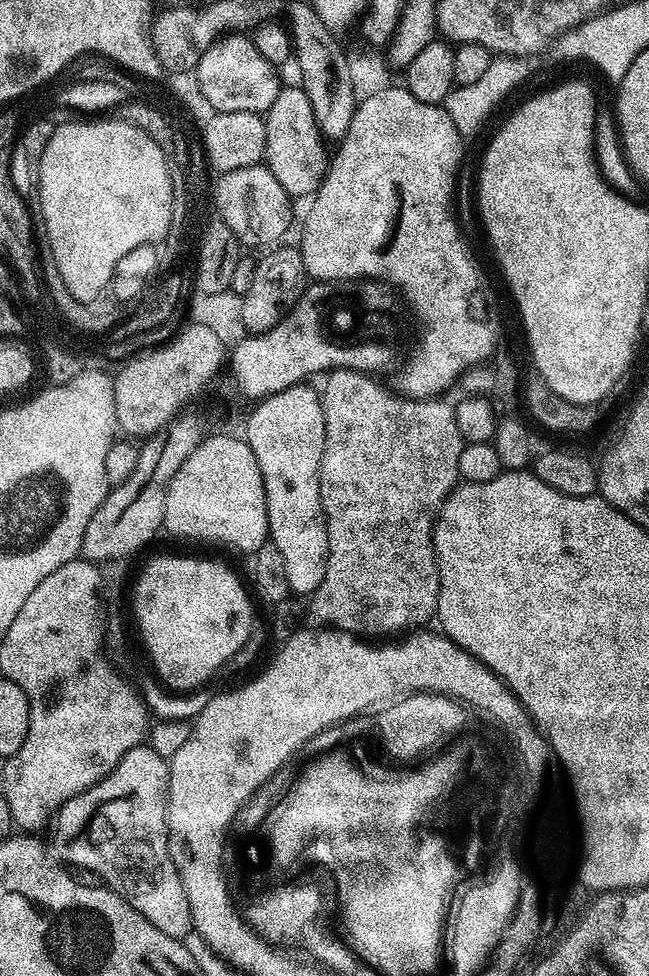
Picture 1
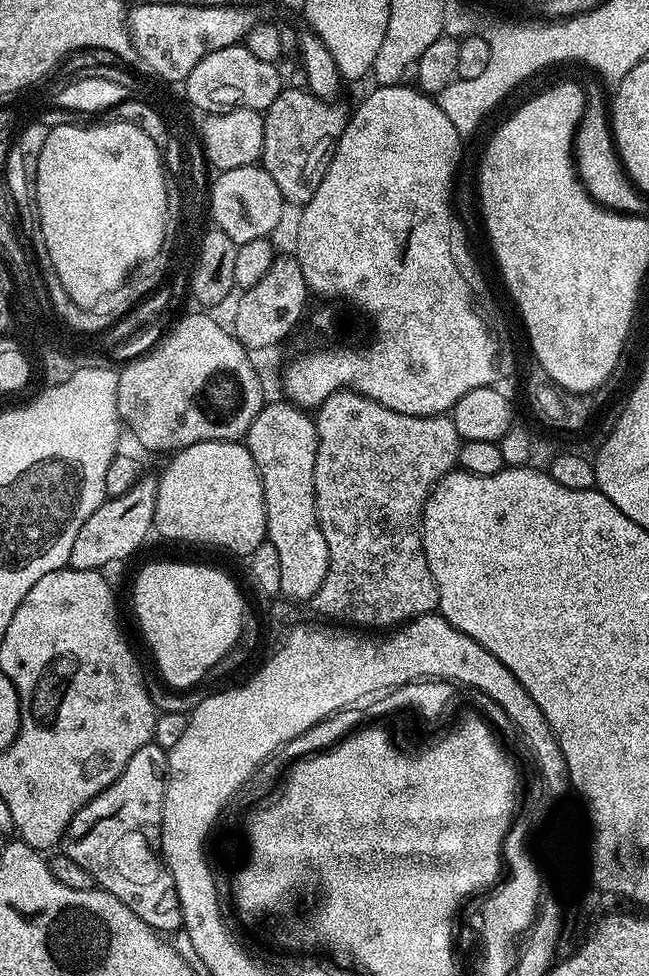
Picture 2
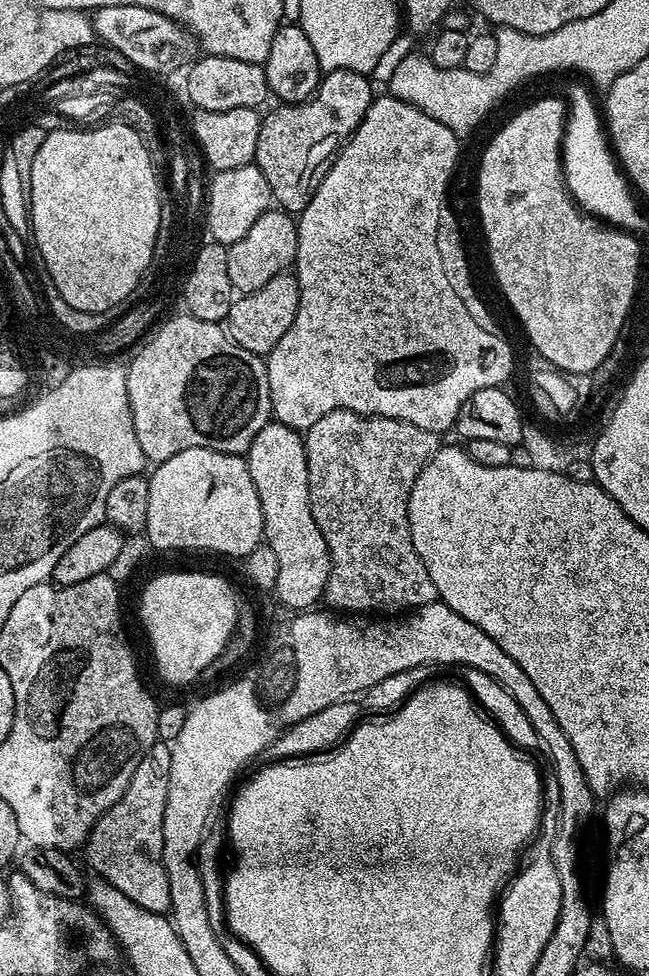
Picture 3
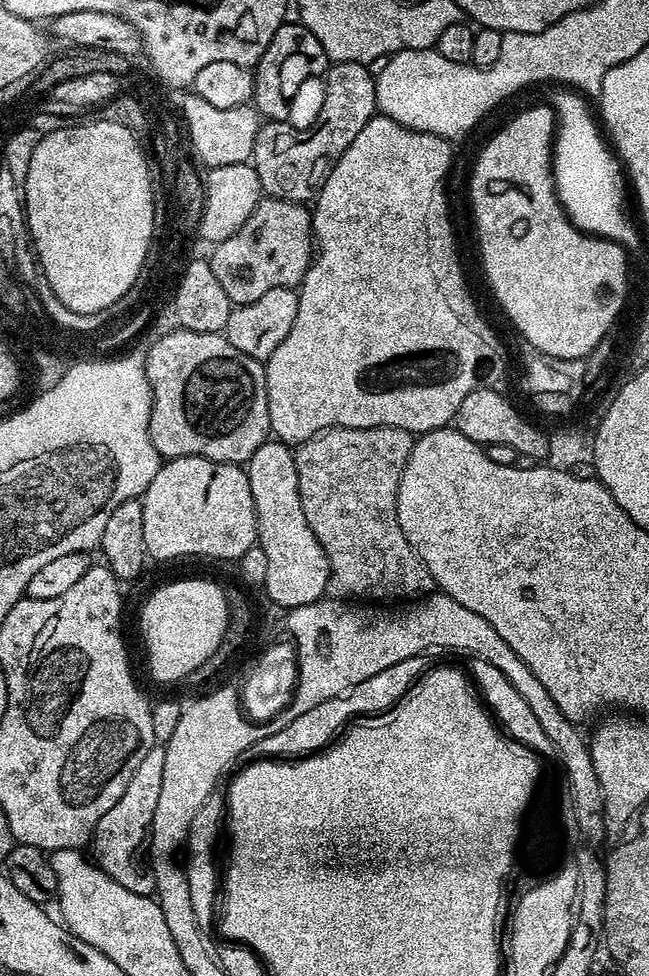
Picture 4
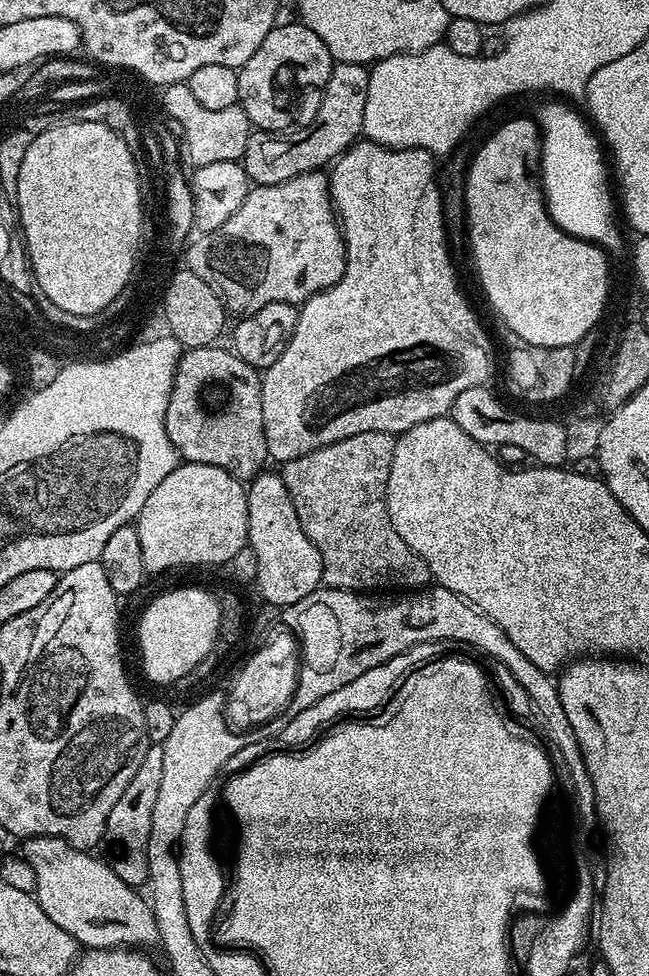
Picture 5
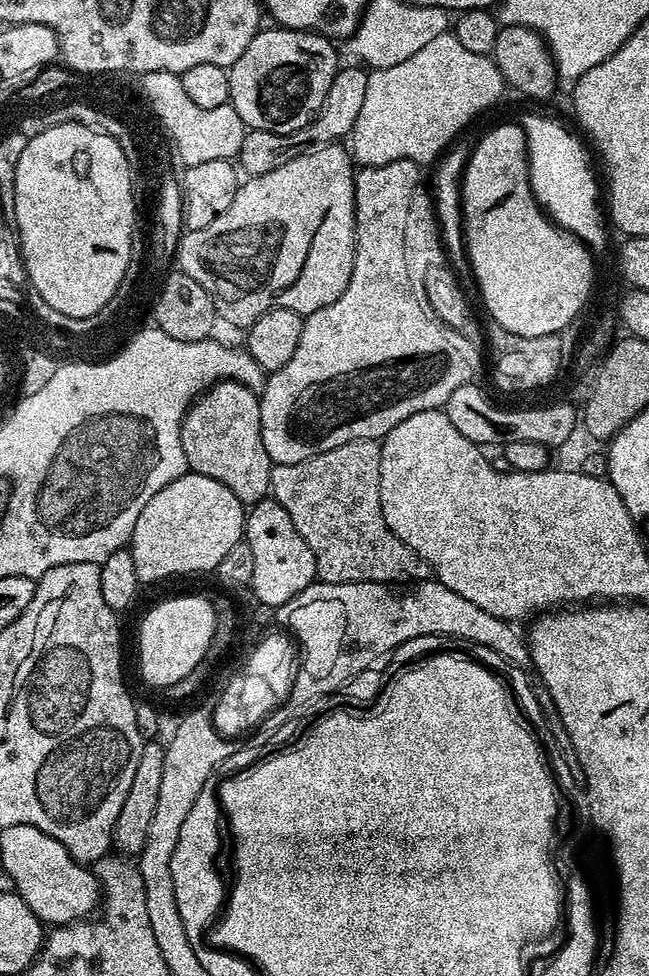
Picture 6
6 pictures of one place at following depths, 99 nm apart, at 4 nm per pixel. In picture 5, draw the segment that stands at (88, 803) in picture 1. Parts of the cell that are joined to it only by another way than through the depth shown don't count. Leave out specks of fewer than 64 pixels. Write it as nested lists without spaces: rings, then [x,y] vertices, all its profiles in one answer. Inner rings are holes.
[[[149,744],[142,766],[138,766],[130,786],[122,790],[122,798],[114,802],[110,818],[106,818],[103,843],[108,844],[106,863],[133,888],[139,889],[148,878],[148,839],[150,838],[150,818],[154,816],[154,802],[158,798],[158,789],[162,783],[162,750],[163,744]]]

